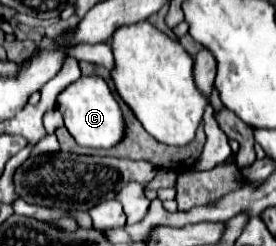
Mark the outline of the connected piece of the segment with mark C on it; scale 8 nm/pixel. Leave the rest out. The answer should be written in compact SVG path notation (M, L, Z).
M81 75L77 83L71 83L67 91L57 97L57 109L61 109L65 127L81 147L109 149L123 139L123 119L117 101L113 99L107 83L97 75Z

